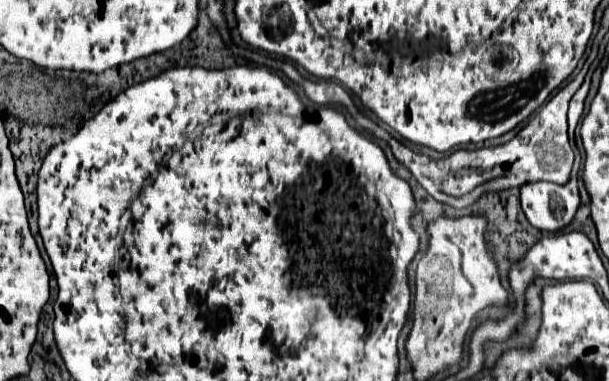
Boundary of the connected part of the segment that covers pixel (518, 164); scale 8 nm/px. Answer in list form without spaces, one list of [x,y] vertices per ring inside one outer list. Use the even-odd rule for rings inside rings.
[[[578,80],[570,82],[568,86],[564,86],[556,96],[550,98],[550,102],[546,106],[542,106],[542,110],[536,116],[530,118],[530,122],[524,126],[524,130],[520,130],[510,142],[500,144],[500,146],[480,148],[480,150],[474,151],[458,149],[452,152],[450,156],[442,158],[442,160],[432,160],[432,158],[428,158],[424,154],[412,152],[408,146],[400,144],[392,136],[386,136],[386,142],[390,144],[396,160],[400,164],[404,164],[408,170],[412,170],[412,174],[422,184],[422,188],[434,200],[438,200],[442,204],[448,204],[452,208],[466,208],[466,206],[470,206],[472,202],[476,202],[482,196],[482,192],[492,192],[492,190],[494,192],[498,192],[498,190],[502,192],[506,188],[514,188],[514,186],[522,186],[522,184],[541,180],[556,182],[556,184],[566,184],[566,180],[570,178],[572,162],[574,162],[574,152],[572,152],[570,142],[568,142],[566,112],[568,112],[568,102],[570,102],[572,94],[578,88],[580,88]],[[494,178],[498,178],[498,180],[494,180]],[[452,196],[456,196],[456,198],[452,198]],[[458,196],[462,196],[462,198],[458,198]]]

